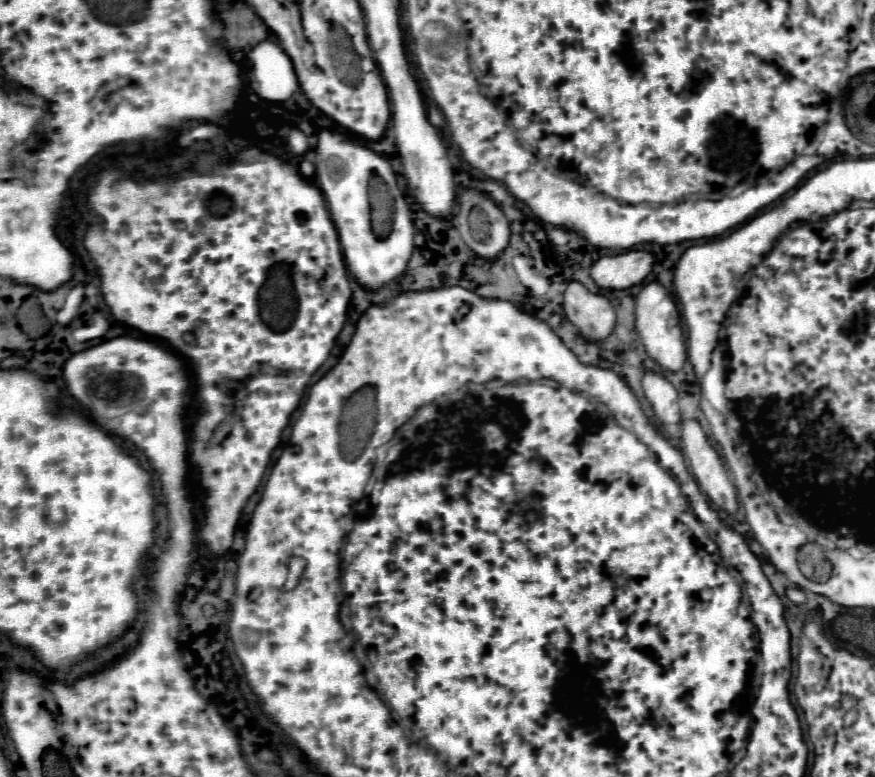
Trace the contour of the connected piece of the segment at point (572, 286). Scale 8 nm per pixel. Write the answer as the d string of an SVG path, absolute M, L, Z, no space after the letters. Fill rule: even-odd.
M578 281L566 285L562 307L566 317L590 341L606 339L614 329L616 313L606 295L592 293Z

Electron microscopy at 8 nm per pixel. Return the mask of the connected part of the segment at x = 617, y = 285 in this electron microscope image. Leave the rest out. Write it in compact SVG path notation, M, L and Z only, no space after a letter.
M630 249L618 255L600 257L590 275L602 289L628 289L632 285L640 285L646 275L652 271L654 255L650 251Z

